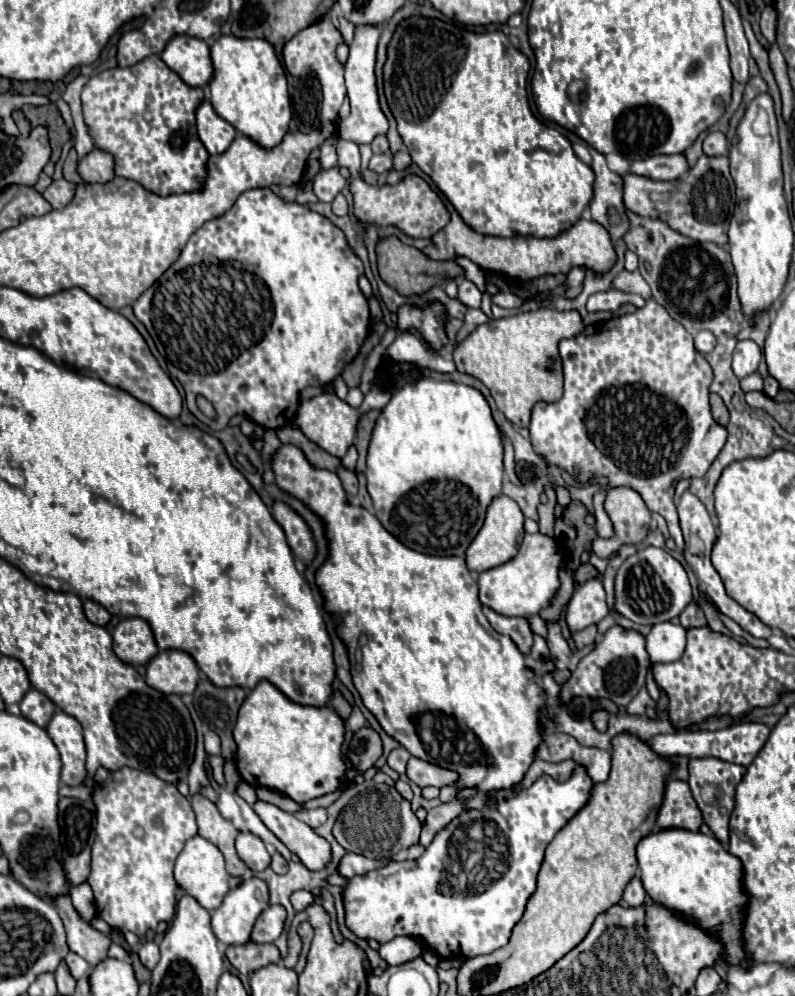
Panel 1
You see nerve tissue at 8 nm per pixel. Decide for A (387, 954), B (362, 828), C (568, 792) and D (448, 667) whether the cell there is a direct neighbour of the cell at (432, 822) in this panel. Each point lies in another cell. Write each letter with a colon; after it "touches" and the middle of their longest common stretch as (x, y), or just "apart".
A: apart
B: touches (420, 833)
C: touches (444, 827)
D: touches (459, 792)

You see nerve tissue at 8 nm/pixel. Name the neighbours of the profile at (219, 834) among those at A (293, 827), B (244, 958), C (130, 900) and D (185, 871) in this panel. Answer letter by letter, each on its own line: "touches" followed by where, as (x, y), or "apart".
A: apart
B: apart
C: touches (194, 814)
D: touches (220, 851)

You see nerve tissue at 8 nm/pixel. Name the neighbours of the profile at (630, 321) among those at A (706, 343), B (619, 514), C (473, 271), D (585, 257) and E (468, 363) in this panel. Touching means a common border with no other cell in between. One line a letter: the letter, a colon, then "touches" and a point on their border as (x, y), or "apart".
A: touches (695, 347)
B: touches (636, 493)
C: apart
D: apart
E: touches (562, 375)

